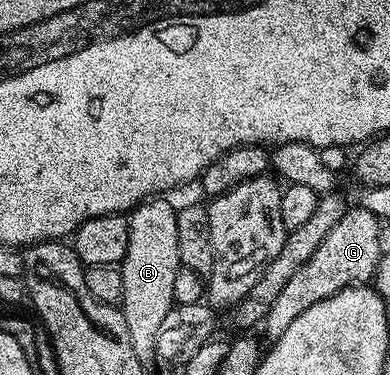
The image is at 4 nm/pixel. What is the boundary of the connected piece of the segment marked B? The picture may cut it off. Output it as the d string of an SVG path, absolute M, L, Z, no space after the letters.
M162 195L147 199L128 214L128 251L120 266L124 279L120 308L130 328L132 347L140 355L154 353L156 331L164 323L164 315L175 308L173 284L179 269L183 268L180 247L176 247L178 209L166 200Z

